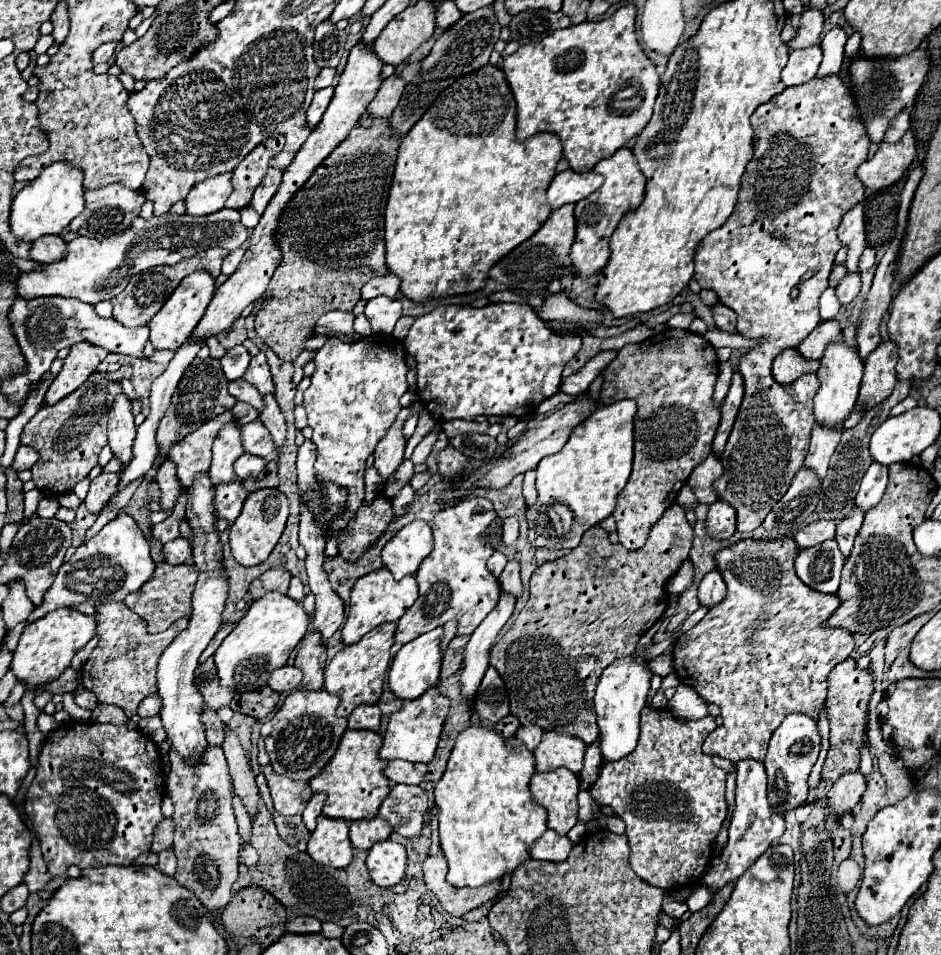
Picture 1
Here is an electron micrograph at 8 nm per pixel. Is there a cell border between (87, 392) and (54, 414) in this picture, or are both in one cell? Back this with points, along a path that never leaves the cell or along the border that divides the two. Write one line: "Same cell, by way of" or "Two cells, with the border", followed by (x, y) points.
Same cell, by way of (71, 412)

